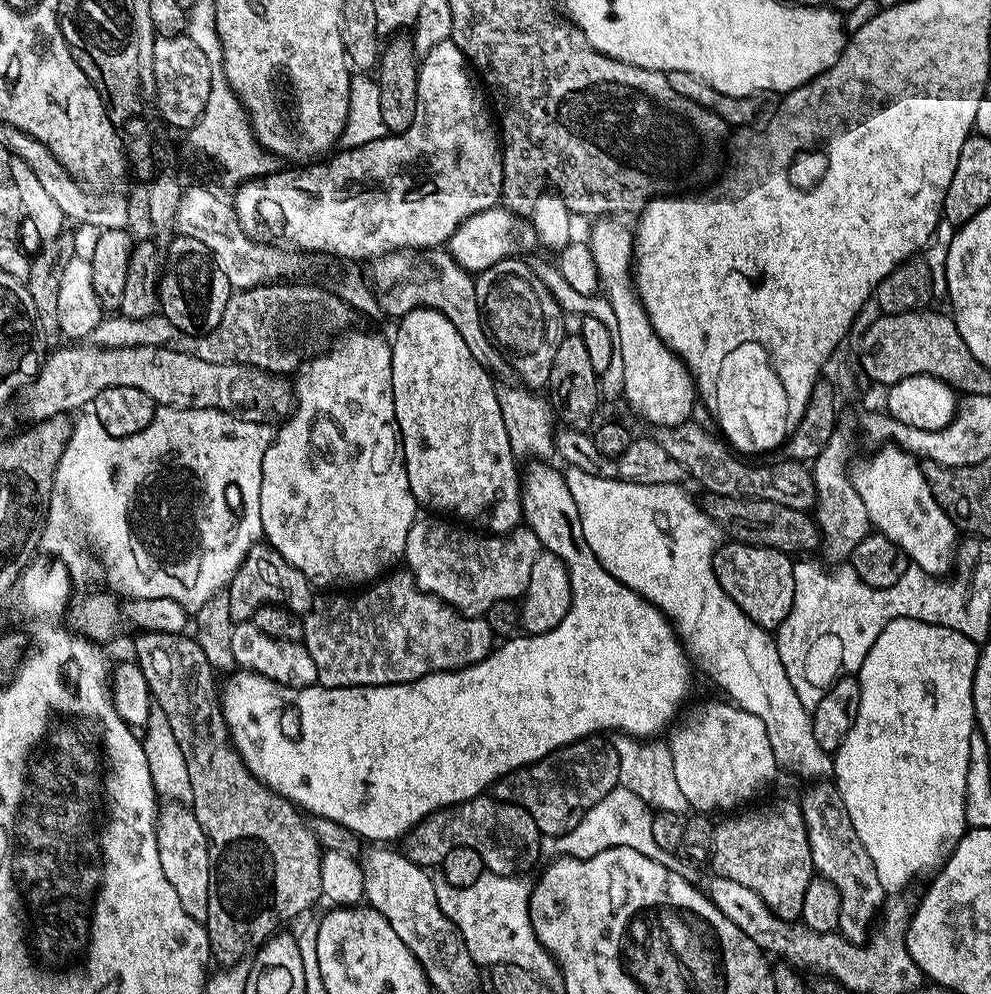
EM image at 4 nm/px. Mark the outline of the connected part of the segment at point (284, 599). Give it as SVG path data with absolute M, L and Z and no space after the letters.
M267 542L255 544L246 554L246 558L238 566L232 583L228 585L228 597L230 598L230 618L233 622L251 621L252 615L266 604L283 606L293 614L303 614L312 607L314 599L314 585L278 550Z

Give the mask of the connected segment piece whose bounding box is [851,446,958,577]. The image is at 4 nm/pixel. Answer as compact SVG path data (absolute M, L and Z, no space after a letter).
M877 448L880 449L865 464L857 468L855 465L851 473L852 485L866 506L871 527L896 543L915 567L926 570L931 576L943 577L951 573L958 556L958 526L948 517L946 510L938 506L924 477L921 461L903 448Z

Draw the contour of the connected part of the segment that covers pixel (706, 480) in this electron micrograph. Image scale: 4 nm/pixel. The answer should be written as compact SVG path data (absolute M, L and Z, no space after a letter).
M691 422L679 424L677 428L659 429L654 439L672 458L682 462L685 473L693 476L705 488L705 493L782 502L782 506L794 506L794 510L803 512L816 507L814 478L807 463L781 458L777 464L747 464L744 461L747 459L737 455L719 435Z

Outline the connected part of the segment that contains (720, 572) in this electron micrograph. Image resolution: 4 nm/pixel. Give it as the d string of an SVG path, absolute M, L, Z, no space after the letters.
M721 543L712 559L712 569L726 594L758 626L769 630L780 627L794 606L793 557L773 548L753 544Z

